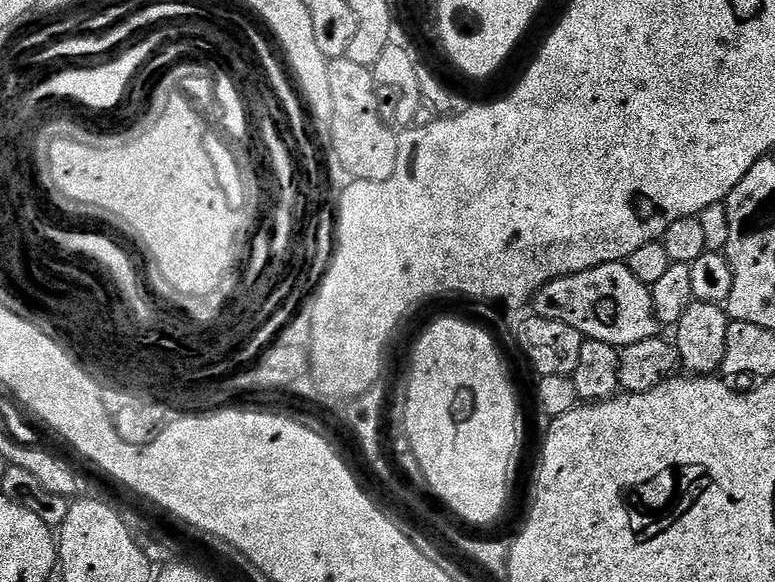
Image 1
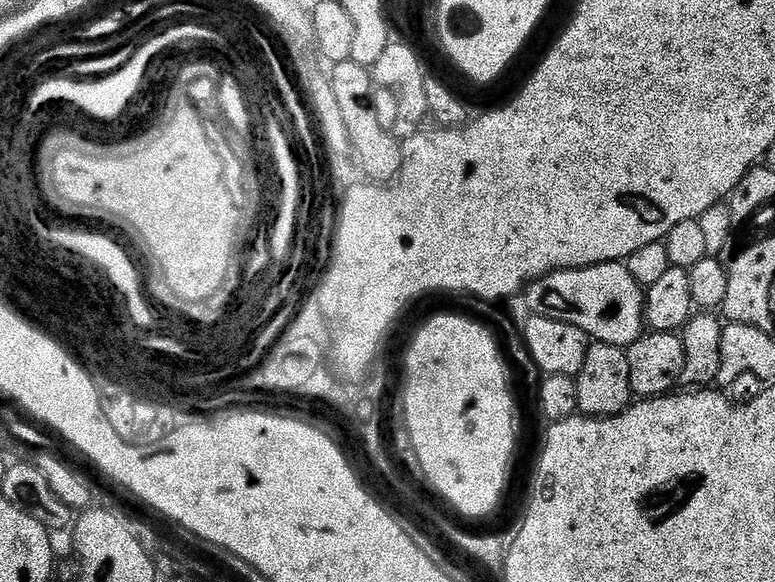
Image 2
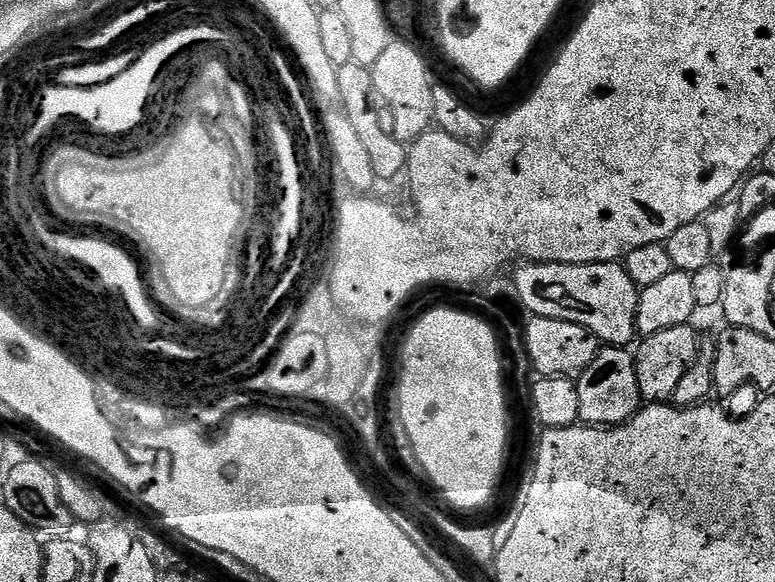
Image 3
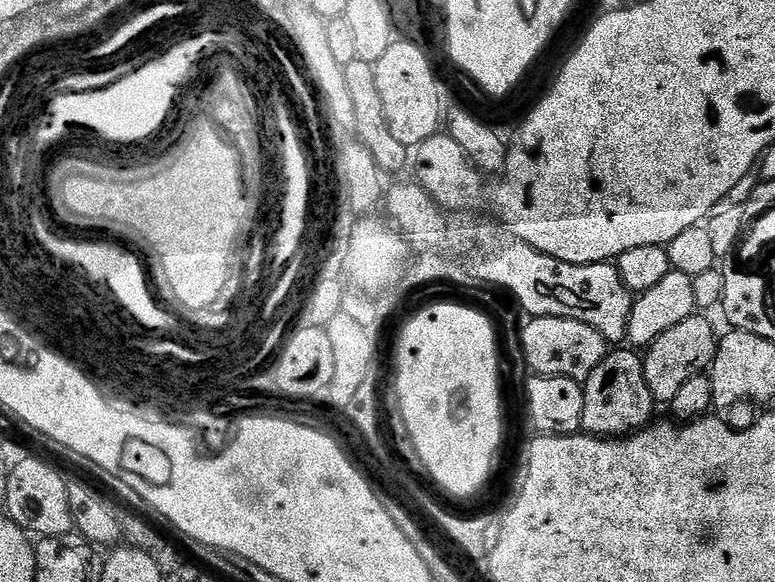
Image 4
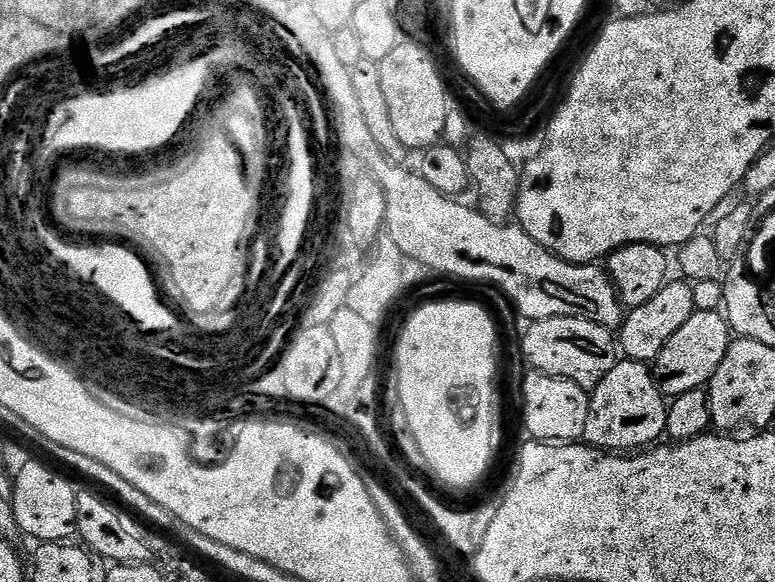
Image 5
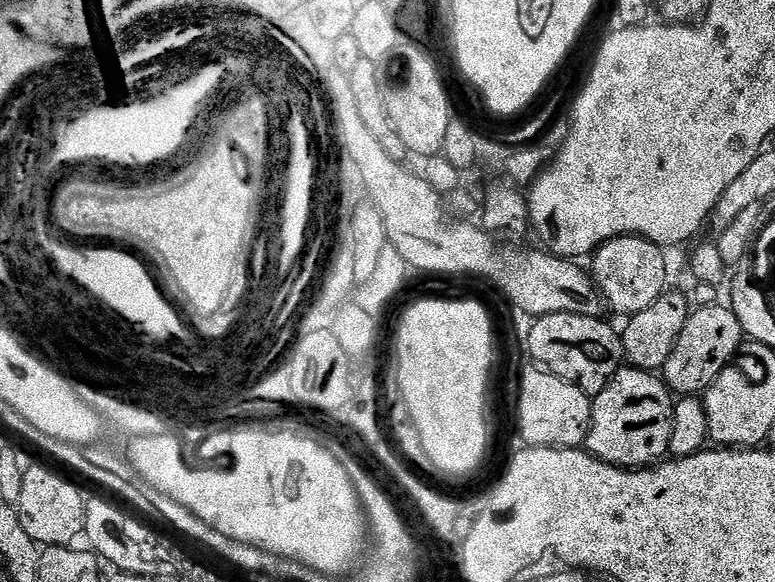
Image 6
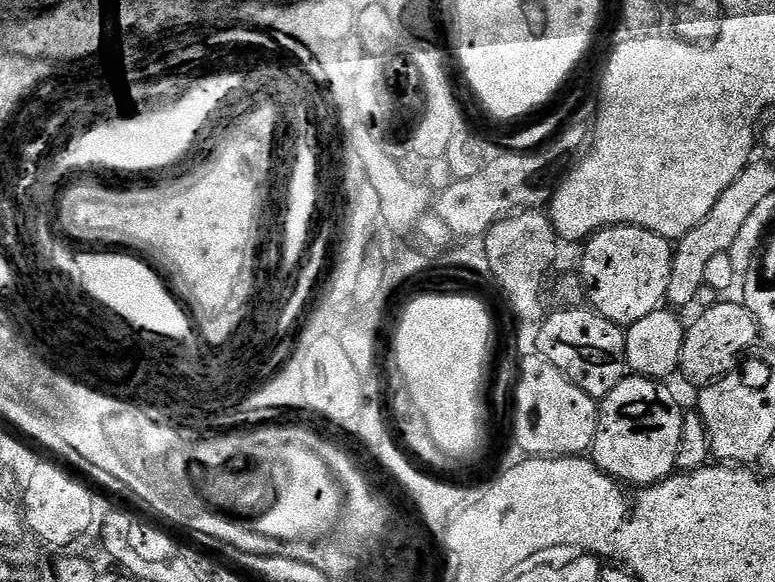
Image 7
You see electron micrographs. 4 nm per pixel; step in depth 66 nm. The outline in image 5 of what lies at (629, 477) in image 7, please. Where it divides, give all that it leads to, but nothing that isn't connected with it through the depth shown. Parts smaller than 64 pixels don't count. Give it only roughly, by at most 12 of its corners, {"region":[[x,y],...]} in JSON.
{"region":[[617,359],[591,389],[583,443],[647,450],[667,433],[653,369]]}

